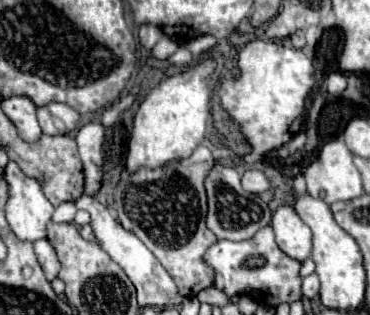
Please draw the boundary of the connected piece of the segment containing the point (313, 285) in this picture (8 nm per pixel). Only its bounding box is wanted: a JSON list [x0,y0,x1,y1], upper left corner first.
[301,274,319,298]

